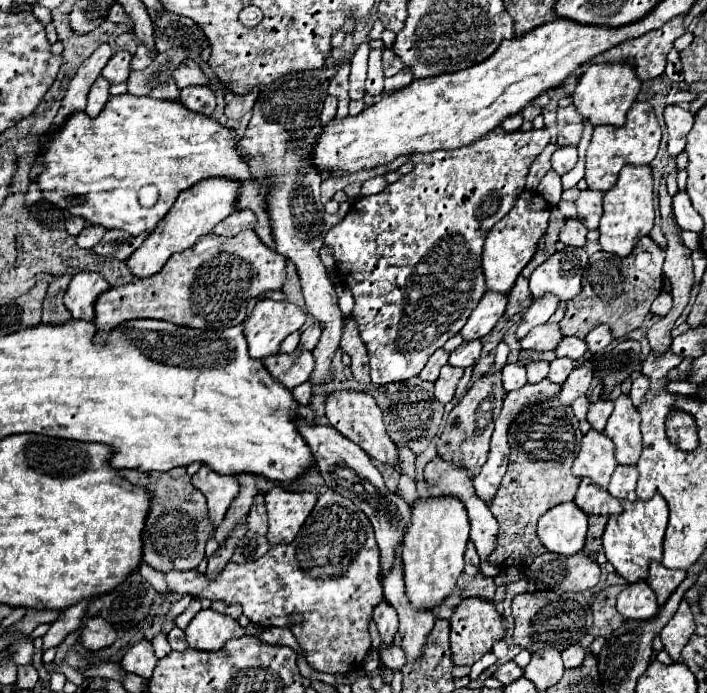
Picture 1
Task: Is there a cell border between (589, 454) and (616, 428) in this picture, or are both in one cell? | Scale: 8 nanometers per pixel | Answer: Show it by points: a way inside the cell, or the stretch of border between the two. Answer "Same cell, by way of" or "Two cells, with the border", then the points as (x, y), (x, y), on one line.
Two cells, with the border (604, 433), (614, 444), (614, 455), (618, 465)

